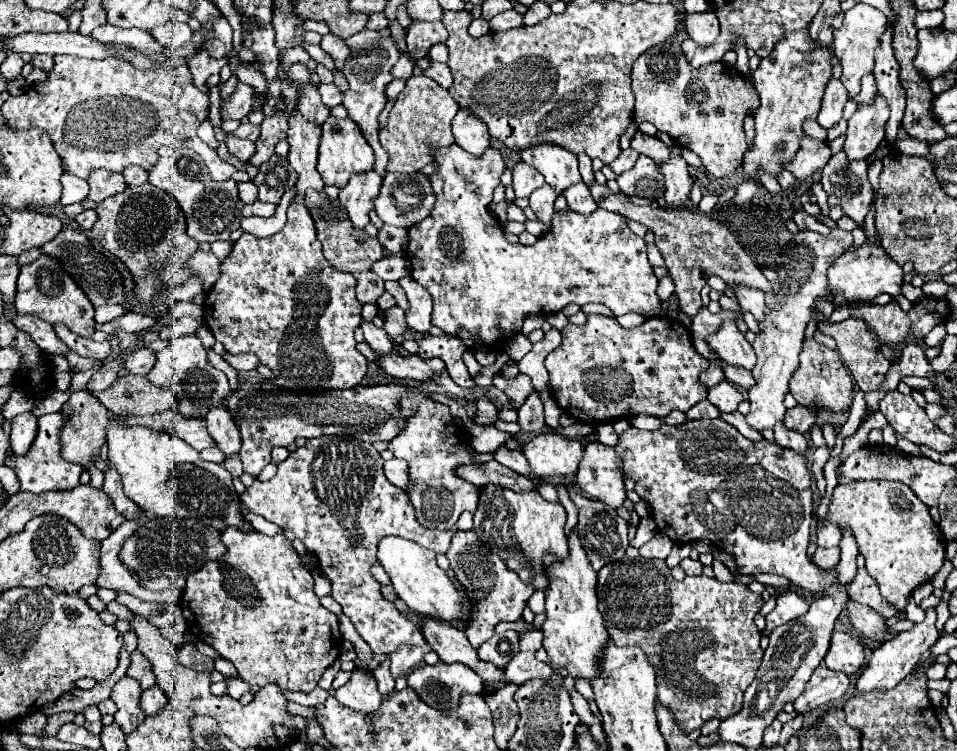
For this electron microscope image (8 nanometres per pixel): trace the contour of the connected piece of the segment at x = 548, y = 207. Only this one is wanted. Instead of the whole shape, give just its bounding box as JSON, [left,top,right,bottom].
[529,184,557,226]

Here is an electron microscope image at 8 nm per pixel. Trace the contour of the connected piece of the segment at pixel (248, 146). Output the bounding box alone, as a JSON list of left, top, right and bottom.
[227,134,255,162]

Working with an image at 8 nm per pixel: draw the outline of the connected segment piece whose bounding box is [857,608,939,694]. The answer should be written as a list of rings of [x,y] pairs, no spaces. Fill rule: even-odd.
[[[929,608],[925,610],[925,620],[921,624],[915,624],[911,630],[907,632],[899,632],[895,638],[887,640],[885,644],[881,644],[871,660],[869,660],[869,666],[863,670],[861,678],[857,680],[857,694],[863,694],[863,692],[871,692],[871,690],[887,690],[887,688],[895,688],[911,670],[913,666],[917,664],[919,656],[929,650],[937,638],[939,638],[939,632],[935,628],[935,618],[937,618],[937,612],[935,608]]]

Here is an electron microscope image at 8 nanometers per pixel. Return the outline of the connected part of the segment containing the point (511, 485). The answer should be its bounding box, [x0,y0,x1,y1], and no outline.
[457,460,535,492]

